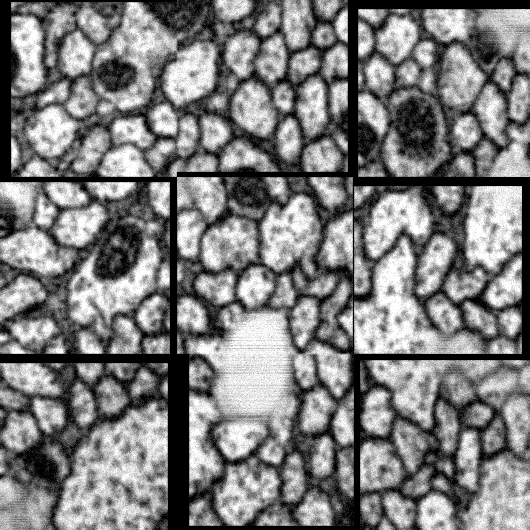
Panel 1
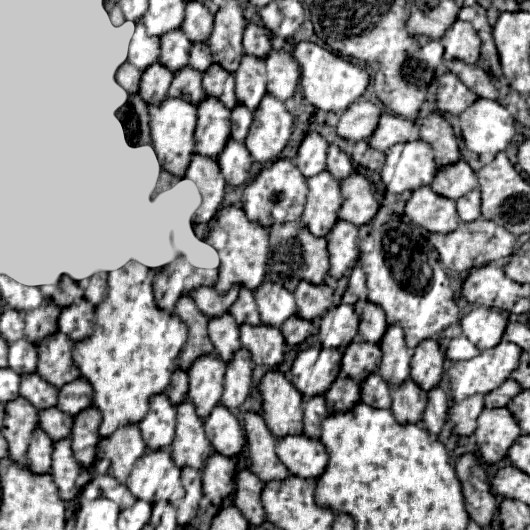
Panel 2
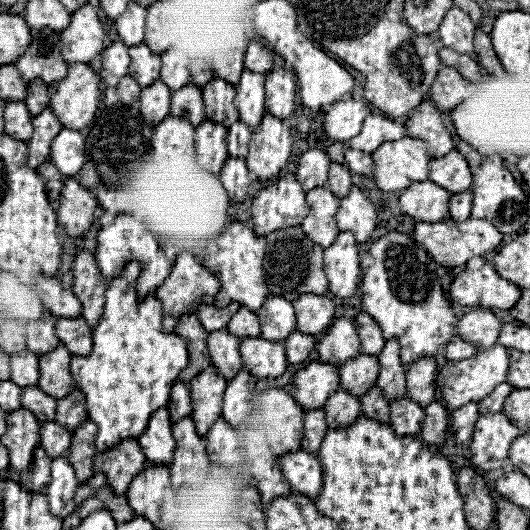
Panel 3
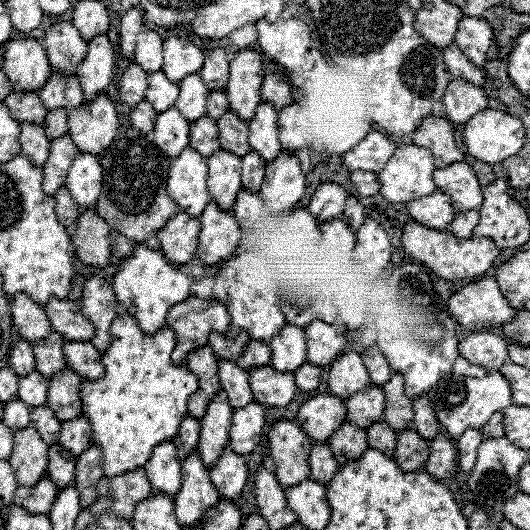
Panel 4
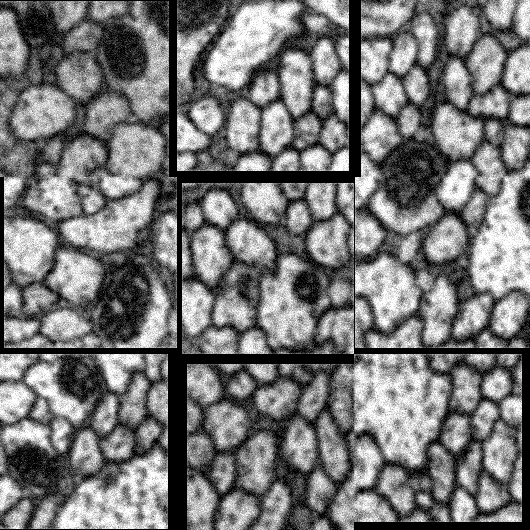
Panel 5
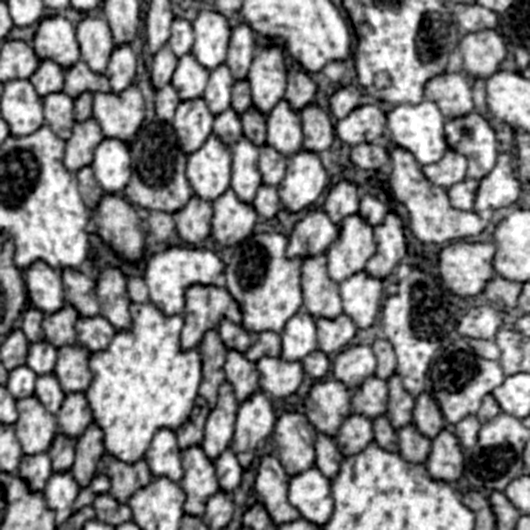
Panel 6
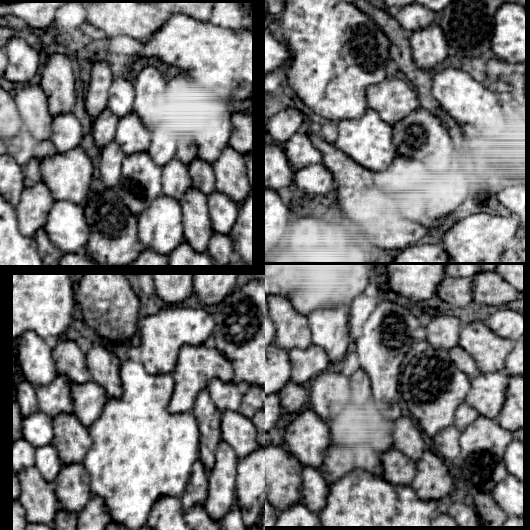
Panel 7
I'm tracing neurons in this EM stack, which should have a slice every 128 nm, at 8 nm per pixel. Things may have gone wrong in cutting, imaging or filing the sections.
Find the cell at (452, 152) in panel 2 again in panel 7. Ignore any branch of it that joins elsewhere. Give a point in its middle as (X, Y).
(392, 100)

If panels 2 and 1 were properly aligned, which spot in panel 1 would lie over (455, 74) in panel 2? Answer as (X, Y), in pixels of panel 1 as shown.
(84, 76)

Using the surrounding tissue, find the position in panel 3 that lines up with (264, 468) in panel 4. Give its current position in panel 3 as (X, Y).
(257, 454)

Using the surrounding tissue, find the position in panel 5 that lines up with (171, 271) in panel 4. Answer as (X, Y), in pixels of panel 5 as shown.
(370, 253)

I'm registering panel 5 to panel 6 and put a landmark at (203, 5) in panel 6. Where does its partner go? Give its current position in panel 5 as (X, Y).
(379, 38)

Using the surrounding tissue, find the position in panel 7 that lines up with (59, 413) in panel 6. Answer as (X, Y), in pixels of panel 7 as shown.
(61, 472)

